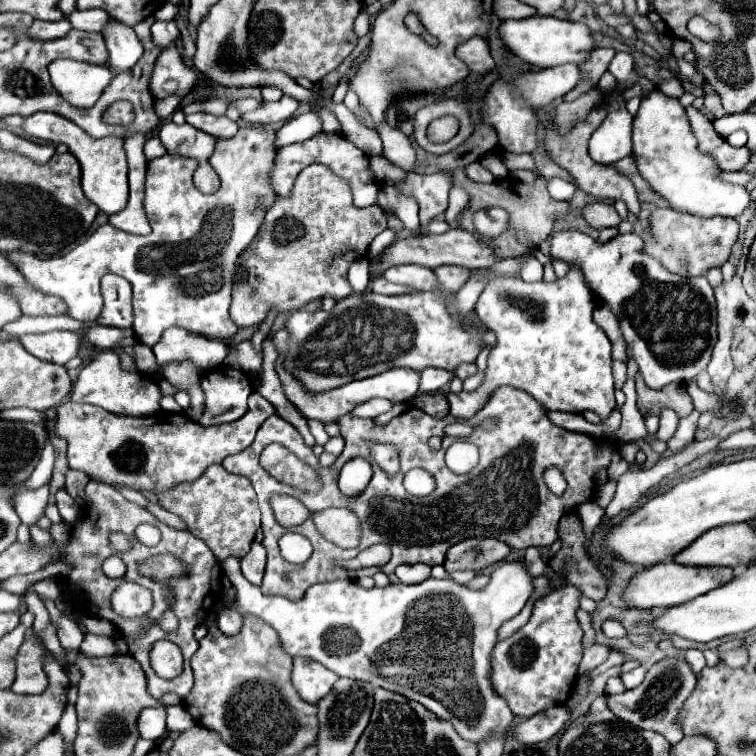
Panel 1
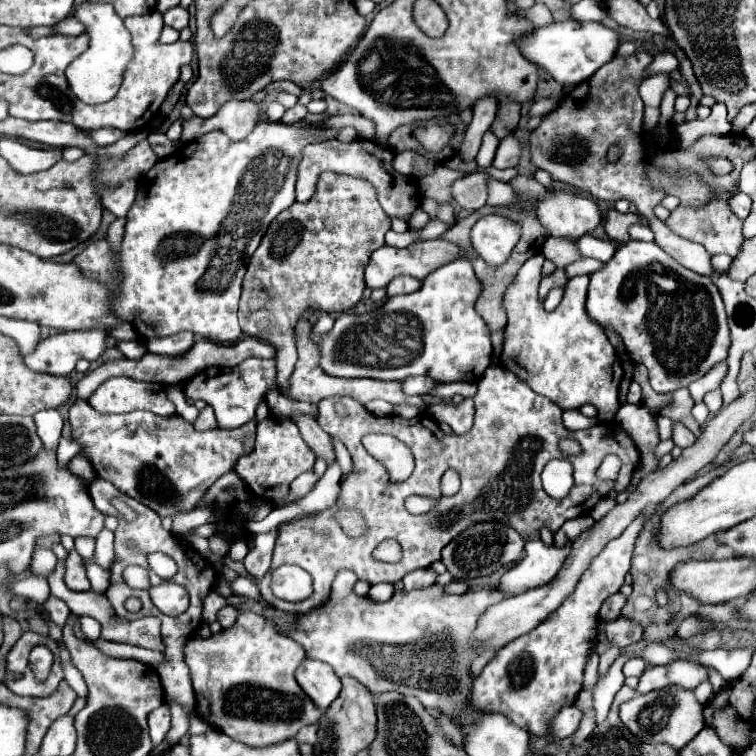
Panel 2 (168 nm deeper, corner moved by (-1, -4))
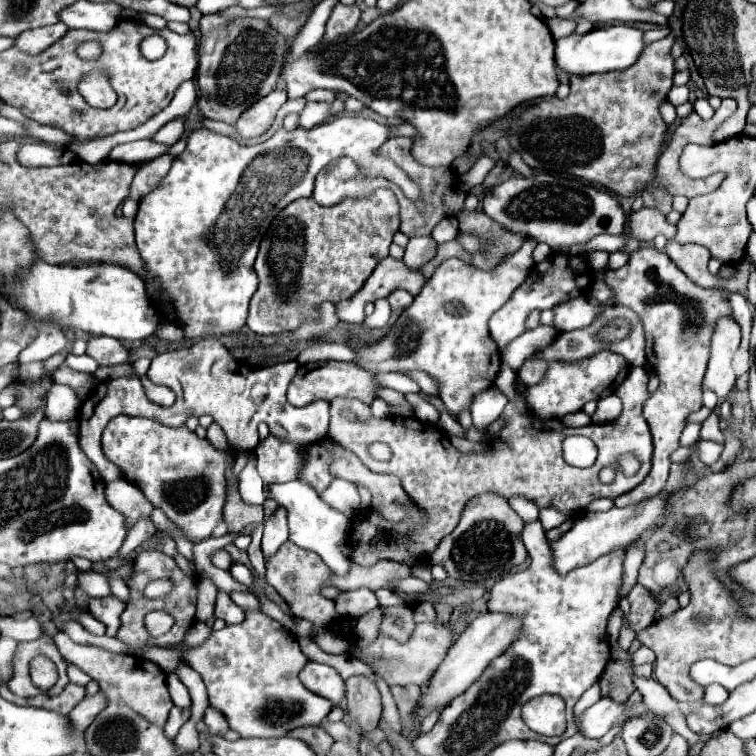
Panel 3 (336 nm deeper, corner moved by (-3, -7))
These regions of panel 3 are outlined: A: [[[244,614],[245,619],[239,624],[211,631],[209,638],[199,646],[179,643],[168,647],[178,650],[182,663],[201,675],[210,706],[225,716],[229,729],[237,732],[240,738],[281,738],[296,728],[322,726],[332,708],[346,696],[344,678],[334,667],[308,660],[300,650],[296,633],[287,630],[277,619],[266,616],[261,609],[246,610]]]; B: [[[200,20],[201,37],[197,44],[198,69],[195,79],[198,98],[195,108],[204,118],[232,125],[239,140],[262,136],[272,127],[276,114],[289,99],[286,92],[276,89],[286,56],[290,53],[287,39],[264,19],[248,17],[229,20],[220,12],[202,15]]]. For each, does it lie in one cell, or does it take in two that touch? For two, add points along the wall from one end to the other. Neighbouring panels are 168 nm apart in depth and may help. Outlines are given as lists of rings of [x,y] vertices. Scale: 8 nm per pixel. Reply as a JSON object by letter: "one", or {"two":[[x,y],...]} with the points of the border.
{"A":{"two":[[310,661],[297,674],[298,679],[308,689],[326,698],[333,707]]},"B":{"two":[[276,89],[266,93],[247,107],[232,125]]}}

